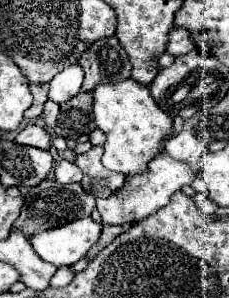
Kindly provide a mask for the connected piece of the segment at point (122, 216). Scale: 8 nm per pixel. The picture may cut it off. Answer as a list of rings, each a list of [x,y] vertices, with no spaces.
[[[161,149],[151,161],[149,161],[149,169],[143,175],[135,175],[135,177],[127,177],[125,185],[123,185],[123,197],[121,195],[111,195],[107,199],[97,199],[97,211],[103,219],[103,223],[109,225],[125,225],[125,223],[133,223],[139,221],[143,217],[153,215],[157,209],[165,207],[171,199],[171,195],[175,191],[179,191],[185,185],[191,185],[195,179],[195,171],[183,163],[177,161],[173,157],[169,157],[165,153],[165,149]]]

